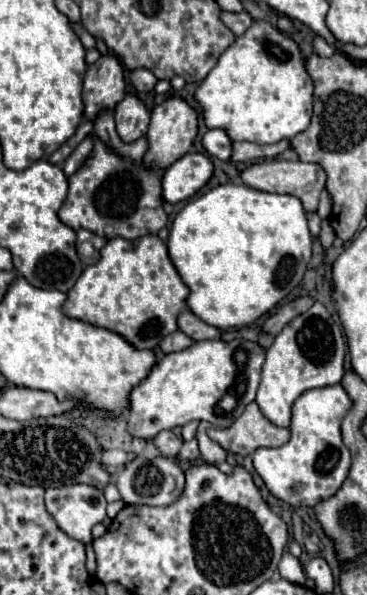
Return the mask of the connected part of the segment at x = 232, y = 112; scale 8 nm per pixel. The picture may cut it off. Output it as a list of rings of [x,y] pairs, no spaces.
[[[254,20],[250,28],[236,38],[218,58],[216,66],[202,80],[194,92],[194,100],[202,106],[202,118],[208,128],[220,128],[230,134],[232,140],[246,140],[254,144],[274,144],[280,140],[290,140],[304,132],[312,116],[312,80],[304,68],[300,50],[292,38],[274,28],[266,20]]]

